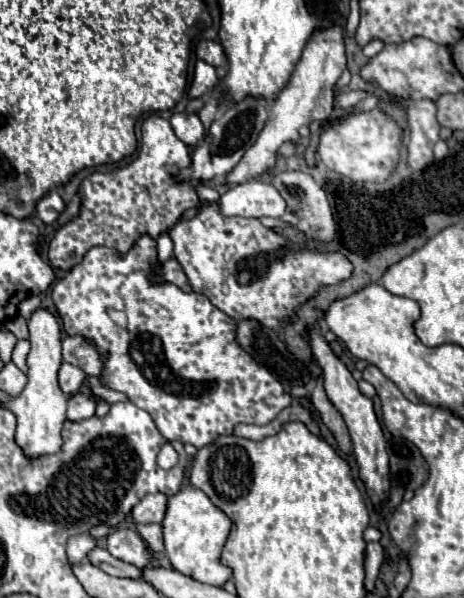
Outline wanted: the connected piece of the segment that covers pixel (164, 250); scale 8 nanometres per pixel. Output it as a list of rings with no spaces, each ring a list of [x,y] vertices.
[[[169,230],[167,232],[163,232],[163,234],[159,234],[159,238],[157,238],[157,248],[159,248],[159,260],[161,262],[165,262],[167,258],[171,258],[173,256],[173,240],[169,238]]]

